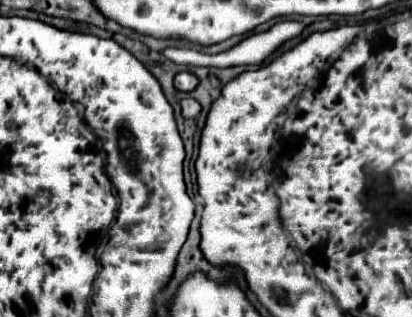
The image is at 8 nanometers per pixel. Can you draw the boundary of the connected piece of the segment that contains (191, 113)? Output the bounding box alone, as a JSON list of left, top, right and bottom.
[181,98,201,118]

